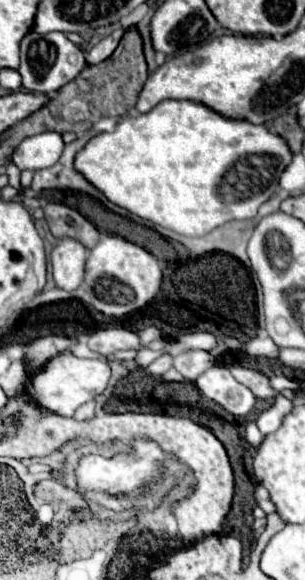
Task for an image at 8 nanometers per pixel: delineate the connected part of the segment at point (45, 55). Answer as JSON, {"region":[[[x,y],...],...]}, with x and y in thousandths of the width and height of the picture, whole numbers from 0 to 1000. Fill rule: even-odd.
{"region":[[[98,53],[92,60],[79,60],[66,78],[66,105],[72,109],[59,126],[72,129],[79,150],[111,160],[177,160],[216,143],[230,143],[282,116],[282,102],[262,81],[243,78],[210,57],[190,53],[144,57],[144,60]]]}

